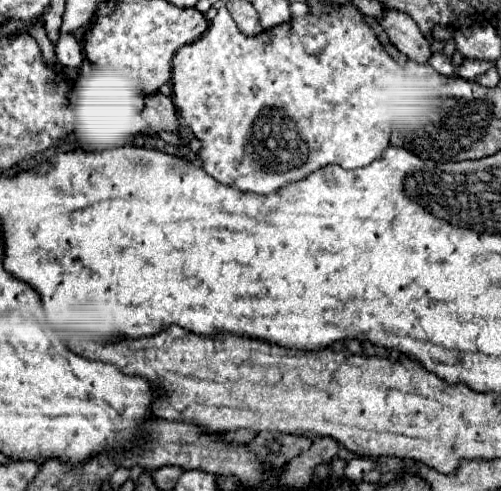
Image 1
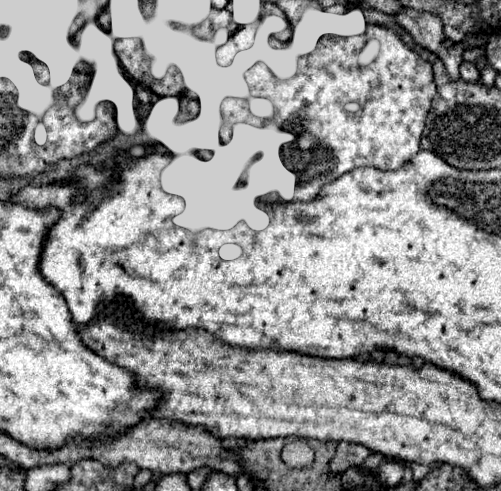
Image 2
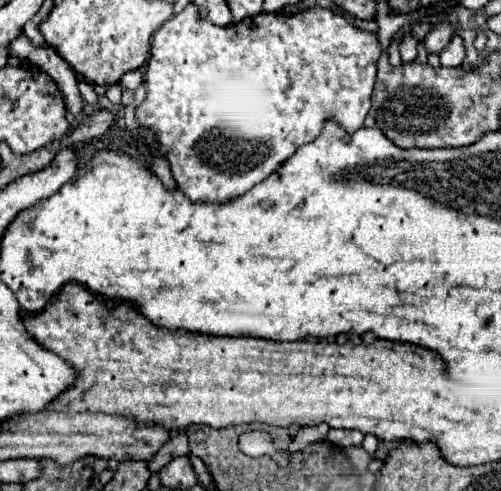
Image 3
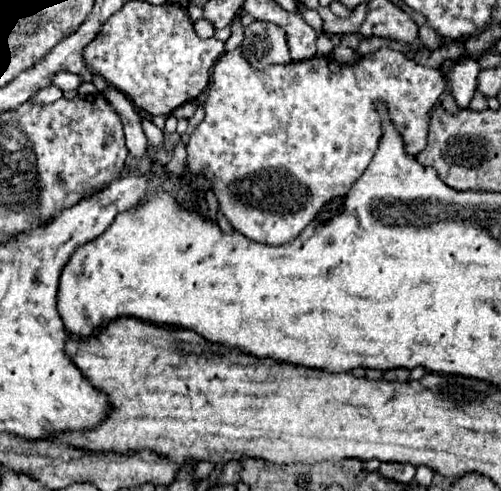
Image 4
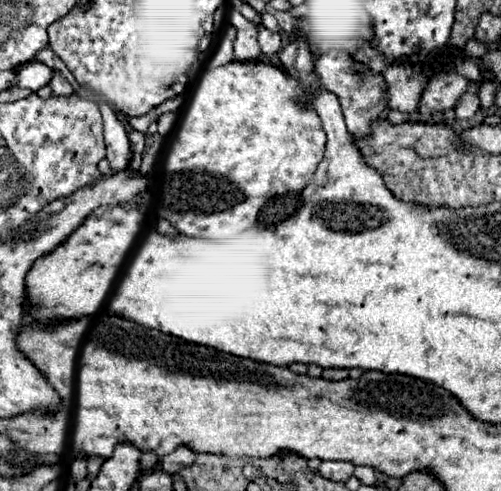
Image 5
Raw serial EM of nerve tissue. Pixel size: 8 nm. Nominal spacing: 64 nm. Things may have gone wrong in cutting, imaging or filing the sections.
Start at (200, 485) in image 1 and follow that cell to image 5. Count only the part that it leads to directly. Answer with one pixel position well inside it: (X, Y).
(156, 488)

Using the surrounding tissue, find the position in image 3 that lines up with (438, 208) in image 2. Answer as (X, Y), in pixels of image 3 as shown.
(386, 185)

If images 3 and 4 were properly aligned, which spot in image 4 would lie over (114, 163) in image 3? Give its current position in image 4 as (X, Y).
(169, 196)

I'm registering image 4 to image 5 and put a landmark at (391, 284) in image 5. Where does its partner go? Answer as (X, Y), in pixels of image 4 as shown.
(444, 279)

